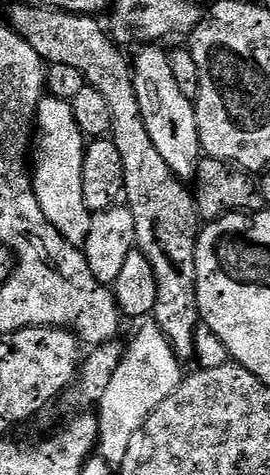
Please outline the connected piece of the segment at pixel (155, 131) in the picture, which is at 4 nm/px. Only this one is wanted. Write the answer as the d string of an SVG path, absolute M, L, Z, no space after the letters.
M157 44L148 45L137 50L136 84L138 86L138 102L144 125L148 127L148 135L164 161L172 167L172 171L183 179L194 179L198 176L198 162L202 160L202 144L200 131L196 123L196 105L184 91L173 74L171 54L165 53Z

